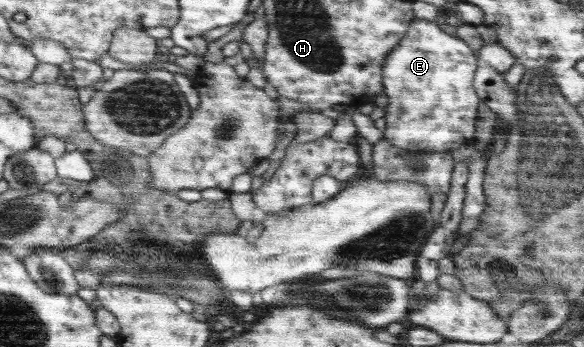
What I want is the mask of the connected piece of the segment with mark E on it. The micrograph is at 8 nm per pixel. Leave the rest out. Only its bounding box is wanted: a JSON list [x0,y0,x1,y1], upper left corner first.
[382,18,514,154]

